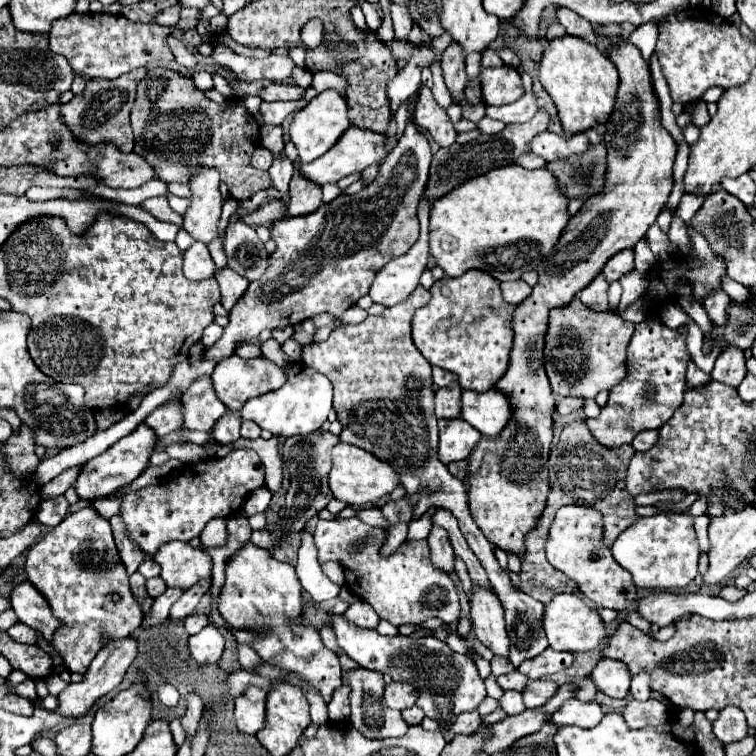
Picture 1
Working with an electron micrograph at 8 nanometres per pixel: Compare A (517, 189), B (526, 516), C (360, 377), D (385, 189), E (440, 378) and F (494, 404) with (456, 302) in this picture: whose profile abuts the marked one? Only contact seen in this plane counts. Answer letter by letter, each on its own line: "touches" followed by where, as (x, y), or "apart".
A: touches (478, 271)
B: touches (511, 347)
C: touches (411, 331)
D: apart
E: touches (447, 370)
F: touches (478, 391)

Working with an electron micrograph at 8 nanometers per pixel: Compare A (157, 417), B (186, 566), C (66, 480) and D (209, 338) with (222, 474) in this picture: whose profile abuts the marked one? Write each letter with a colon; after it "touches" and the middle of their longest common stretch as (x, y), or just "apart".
A: apart
B: touches (169, 543)
C: apart
D: apart

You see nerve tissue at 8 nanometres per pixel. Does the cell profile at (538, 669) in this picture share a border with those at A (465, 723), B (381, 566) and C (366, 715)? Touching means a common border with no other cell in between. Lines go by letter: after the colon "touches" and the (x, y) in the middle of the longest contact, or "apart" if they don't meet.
A: apart
B: apart
C: apart

